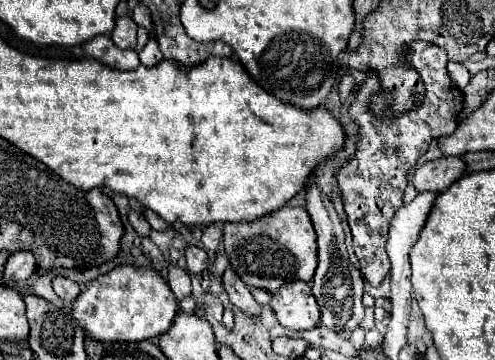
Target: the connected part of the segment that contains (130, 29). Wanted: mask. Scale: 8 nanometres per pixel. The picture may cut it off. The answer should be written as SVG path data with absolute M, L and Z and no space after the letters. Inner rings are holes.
M118 17L112 31L112 41L120 49L136 49L136 23L130 17Z

